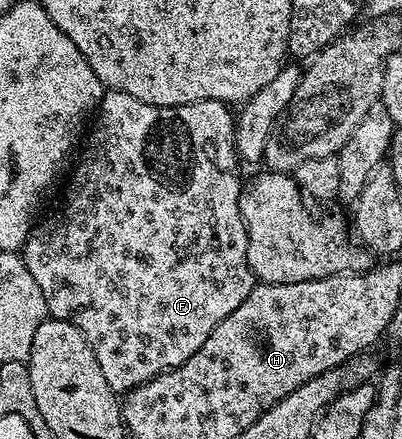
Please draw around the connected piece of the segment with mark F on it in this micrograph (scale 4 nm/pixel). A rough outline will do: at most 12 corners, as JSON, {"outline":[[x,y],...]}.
{"outline":[[106,90],[21,251],[119,396],[254,291],[227,103]]}

